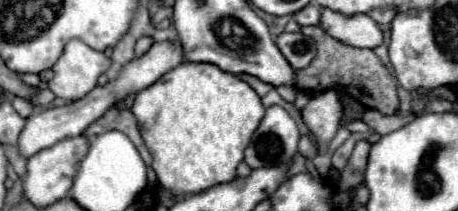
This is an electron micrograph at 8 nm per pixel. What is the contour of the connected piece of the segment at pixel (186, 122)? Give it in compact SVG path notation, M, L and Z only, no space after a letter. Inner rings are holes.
M182 61L152 87L140 91L130 111L150 149L160 185L180 195L200 193L236 177L236 167L244 159L244 149L262 121L266 107L258 93L240 77L212 63Z

